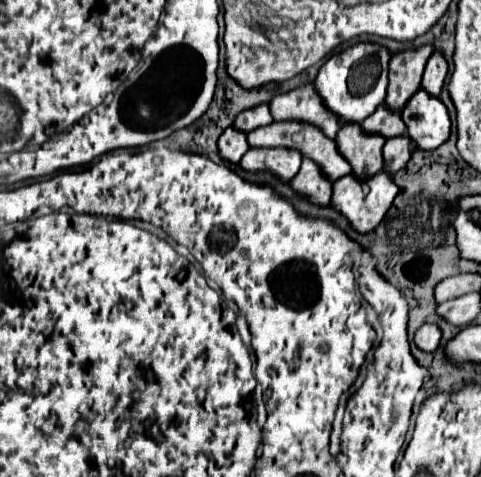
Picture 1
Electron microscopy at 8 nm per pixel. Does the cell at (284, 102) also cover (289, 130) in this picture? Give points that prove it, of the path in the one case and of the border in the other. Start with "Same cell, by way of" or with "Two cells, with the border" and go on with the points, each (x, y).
Two cells, with the border (274, 120), (301, 120), (307, 123), (312, 123), (313, 125), (320, 127), (321, 131), (325, 132), (325, 135), (328, 135), (331, 139), (335, 140)

